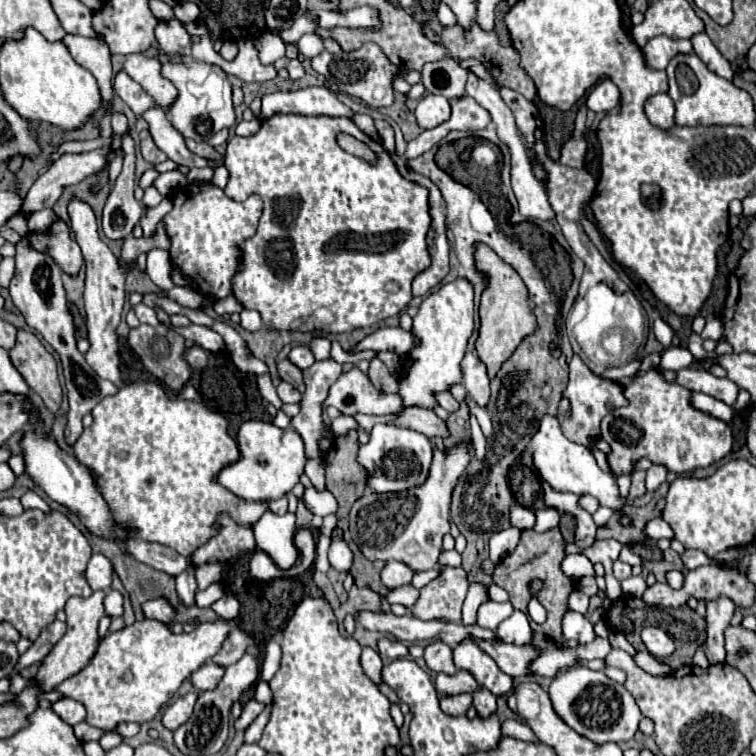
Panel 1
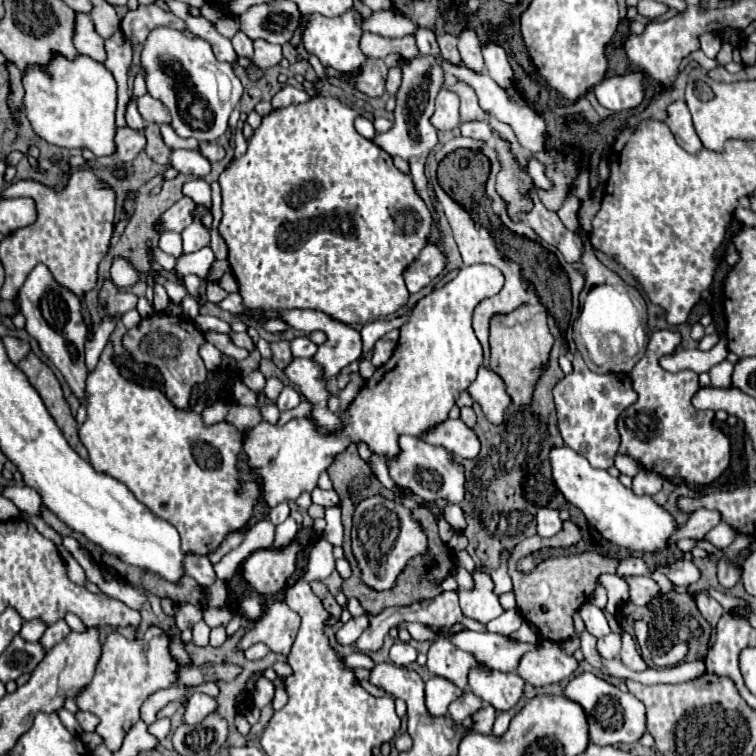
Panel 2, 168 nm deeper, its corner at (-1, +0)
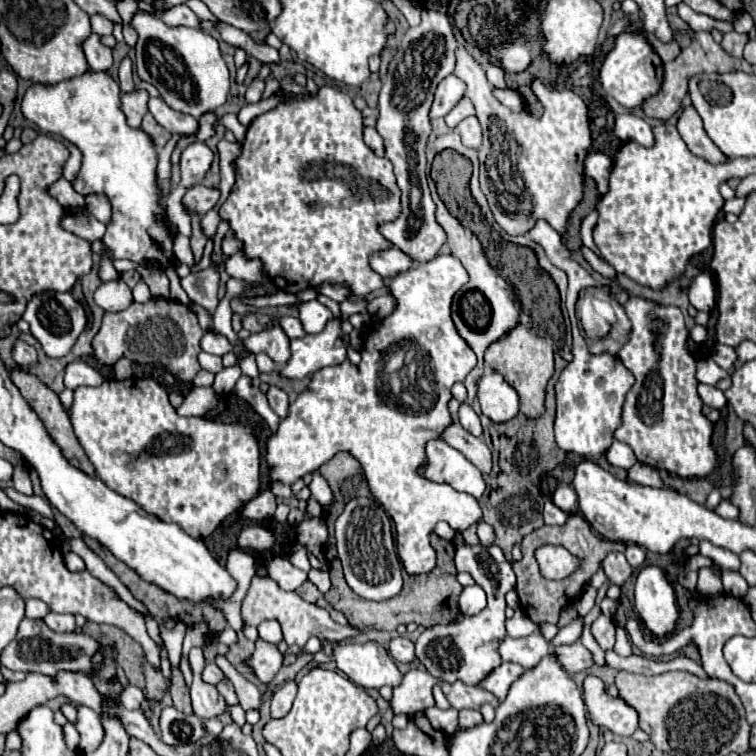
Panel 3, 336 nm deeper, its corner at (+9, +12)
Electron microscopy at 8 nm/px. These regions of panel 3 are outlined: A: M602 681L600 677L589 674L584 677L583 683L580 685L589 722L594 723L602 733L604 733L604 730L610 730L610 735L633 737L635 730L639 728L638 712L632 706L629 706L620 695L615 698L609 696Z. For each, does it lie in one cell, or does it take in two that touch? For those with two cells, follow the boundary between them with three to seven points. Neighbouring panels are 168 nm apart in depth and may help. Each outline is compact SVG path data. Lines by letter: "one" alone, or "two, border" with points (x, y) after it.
A: one

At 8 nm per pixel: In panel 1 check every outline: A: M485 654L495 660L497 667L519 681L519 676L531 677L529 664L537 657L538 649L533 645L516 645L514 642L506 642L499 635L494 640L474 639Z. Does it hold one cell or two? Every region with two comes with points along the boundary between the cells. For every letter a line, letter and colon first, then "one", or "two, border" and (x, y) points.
A: one

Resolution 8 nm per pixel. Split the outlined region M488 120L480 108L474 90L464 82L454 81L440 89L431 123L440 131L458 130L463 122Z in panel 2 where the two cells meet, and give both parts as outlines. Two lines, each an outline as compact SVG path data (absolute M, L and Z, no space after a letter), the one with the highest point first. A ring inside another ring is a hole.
M454 81L448 84L449 90L452 90L460 97L459 116L461 123L488 120L488 115L480 108L480 103L474 90L464 84L464 82Z
M448 85L440 89L435 101L435 112L431 118L431 123L440 133L444 133L444 130L452 130L452 128L456 131L461 126L460 104L460 97L449 90Z

